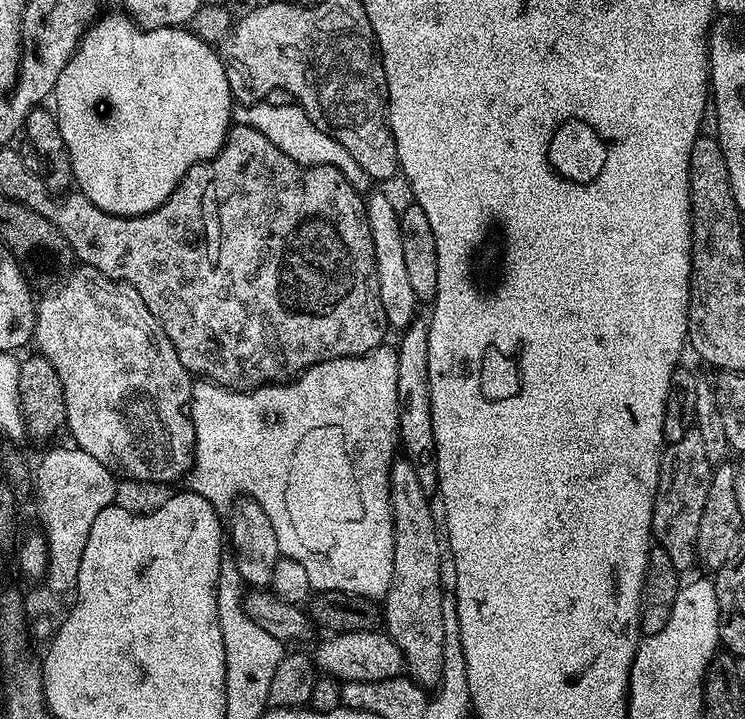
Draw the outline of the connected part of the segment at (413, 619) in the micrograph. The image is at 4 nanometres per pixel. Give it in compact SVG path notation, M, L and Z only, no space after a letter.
M397 458L393 460L392 467L390 469L390 483L392 485L392 532L396 537L394 538L394 570L392 571L392 581L388 587L388 594L385 597L385 606L382 606L382 616L386 618L387 635L391 637L393 641L398 645L399 649L404 654L404 660L406 663L407 671L410 673L411 679L415 680L417 684L430 688L430 686L436 684L439 685L444 675L444 658L443 658L443 646L444 646L444 601L446 599L446 593L440 589L440 542L436 538L436 522L432 518L432 510L428 506L429 496L426 493L426 489L418 482L418 476L416 474L416 467L412 465L407 458Z

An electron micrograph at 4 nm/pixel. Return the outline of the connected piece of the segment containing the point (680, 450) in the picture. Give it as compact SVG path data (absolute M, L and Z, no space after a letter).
M690 430L680 440L673 440L665 447L660 462L660 481L656 487L656 504L652 508L652 535L655 543L670 554L670 562L677 572L687 573L687 568L697 567L696 539L698 526L702 522L702 514L706 506L706 498L710 494L714 464L706 456L706 445L696 430Z

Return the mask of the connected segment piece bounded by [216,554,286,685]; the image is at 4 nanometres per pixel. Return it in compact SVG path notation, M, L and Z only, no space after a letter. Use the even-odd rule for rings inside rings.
M226 554L219 564L216 583L219 625L222 629L223 650L226 652L226 672L236 672L236 668L240 668L240 672L248 672L248 668L256 668L256 672L260 672L260 668L268 668L268 676L264 676L264 680L268 680L268 684L271 685L274 671L286 655L286 650L280 640L272 634L267 634L266 630L246 614L243 601L245 595L246 585L238 572L237 562L233 555Z

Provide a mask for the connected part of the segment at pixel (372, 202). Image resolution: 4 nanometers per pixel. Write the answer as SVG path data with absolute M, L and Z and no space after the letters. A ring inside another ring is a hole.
M376 192L372 197L367 197L364 209L370 226L370 238L374 250L376 273L378 274L378 298L382 298L382 310L388 319L388 327L392 330L409 328L413 320L417 319L418 301L414 289L410 287L403 256L400 212L392 205L391 198L384 192Z

